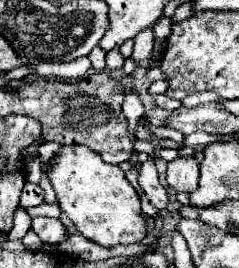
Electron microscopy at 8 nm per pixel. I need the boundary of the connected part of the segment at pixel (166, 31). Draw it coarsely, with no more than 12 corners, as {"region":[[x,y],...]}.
{"region":[[171,18],[157,20],[155,38],[165,40],[171,34]]}

